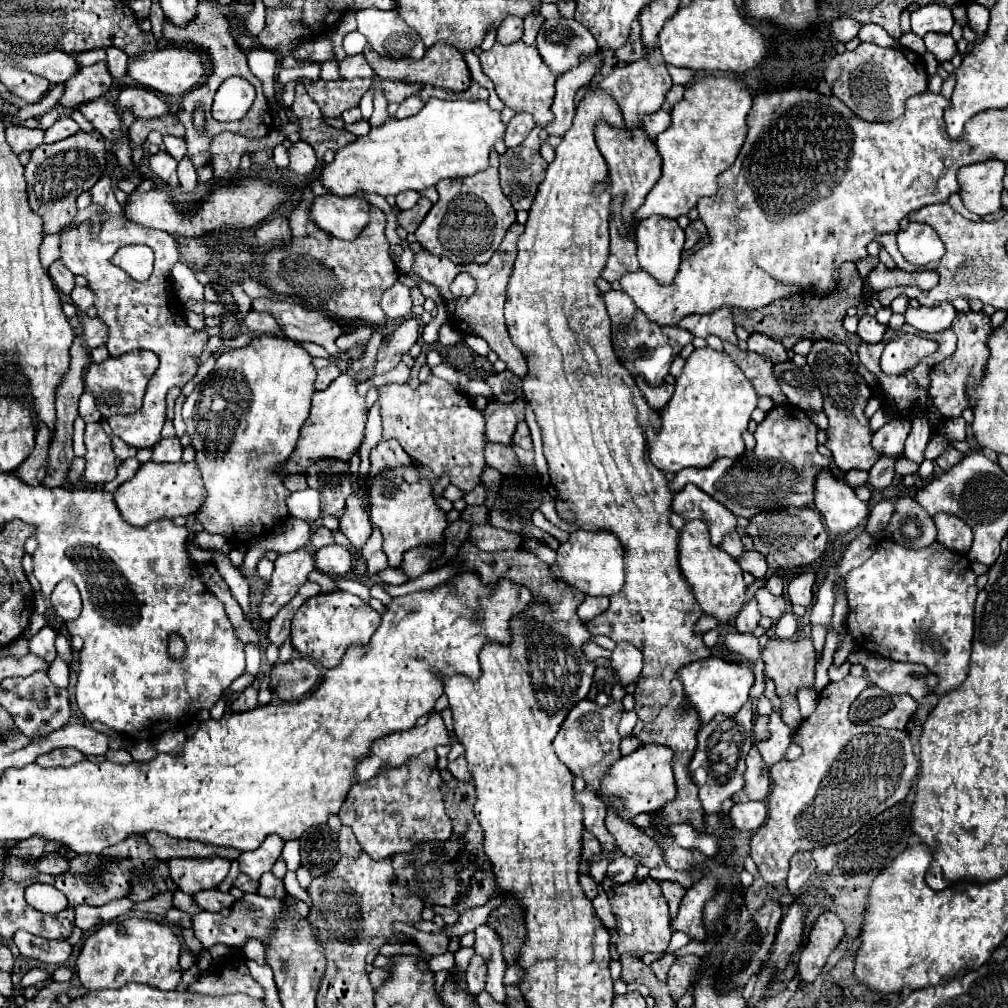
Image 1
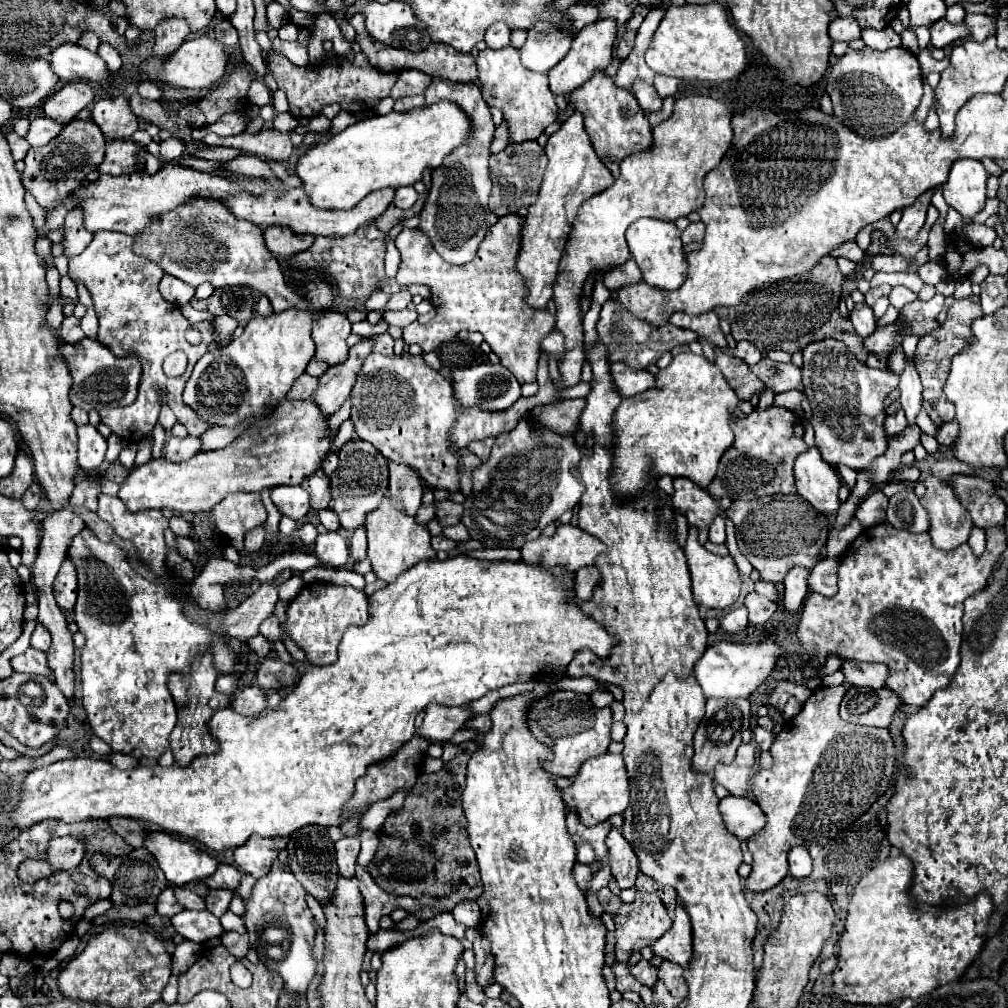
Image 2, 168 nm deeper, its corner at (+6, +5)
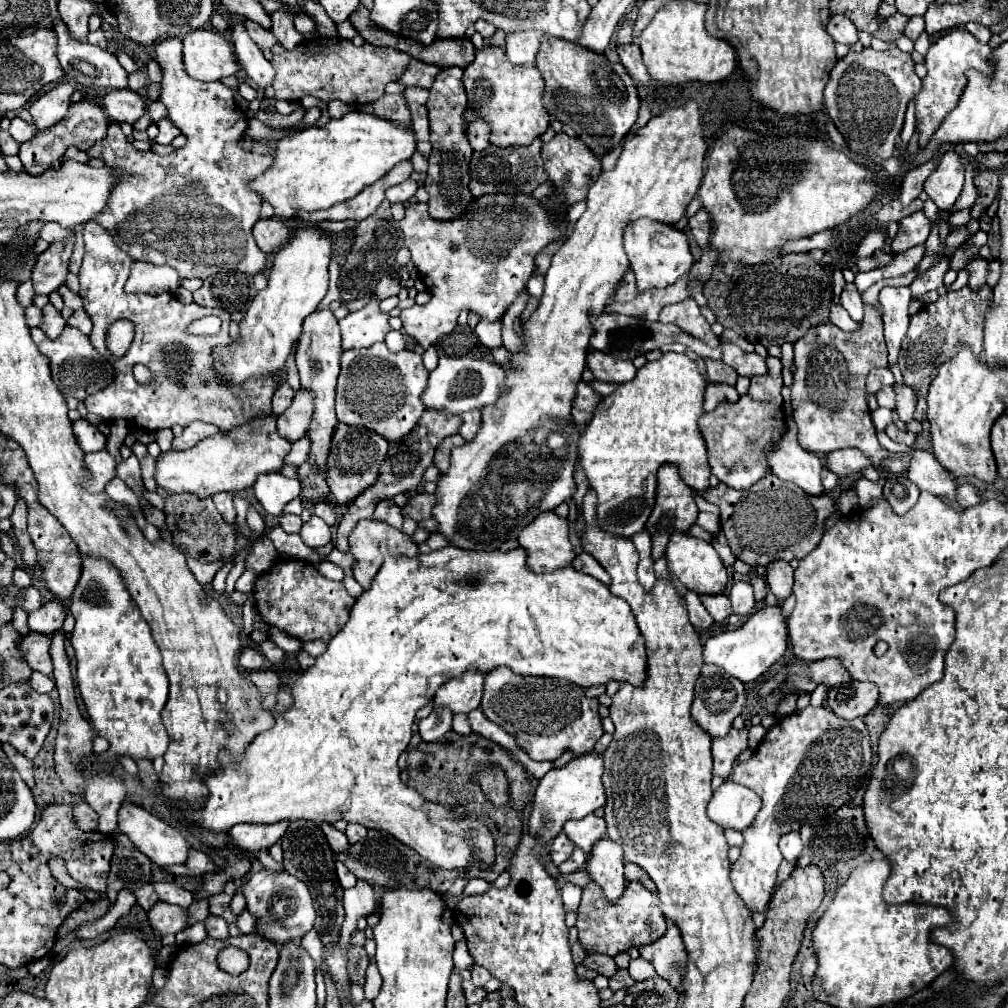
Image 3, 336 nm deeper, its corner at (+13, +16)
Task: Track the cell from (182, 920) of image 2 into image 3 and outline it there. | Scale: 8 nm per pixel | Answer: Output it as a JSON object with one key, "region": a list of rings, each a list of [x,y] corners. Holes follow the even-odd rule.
{"region":[[[156,902],[150,912],[150,926],[154,928],[156,936],[164,936],[164,934],[178,934],[188,926],[188,910],[176,904],[168,904],[168,902]]]}

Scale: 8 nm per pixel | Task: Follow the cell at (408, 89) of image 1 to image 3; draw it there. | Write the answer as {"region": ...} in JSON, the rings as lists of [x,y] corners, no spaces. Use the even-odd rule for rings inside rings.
{"region":[[[410,60],[410,64],[406,66],[406,72],[402,72],[402,76],[396,80],[402,86],[420,86],[420,88],[430,88],[430,84],[434,82],[434,76],[438,74],[440,68],[432,66],[432,64],[424,64],[420,60]]]}

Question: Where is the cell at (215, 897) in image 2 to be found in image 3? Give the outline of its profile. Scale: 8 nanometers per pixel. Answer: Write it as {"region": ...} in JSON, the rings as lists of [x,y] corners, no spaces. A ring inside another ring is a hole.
{"region":[[[196,898],[196,900],[190,904],[188,914],[190,914],[190,918],[192,918],[190,924],[206,920],[206,916],[210,914],[210,912],[208,912],[208,898]]]}

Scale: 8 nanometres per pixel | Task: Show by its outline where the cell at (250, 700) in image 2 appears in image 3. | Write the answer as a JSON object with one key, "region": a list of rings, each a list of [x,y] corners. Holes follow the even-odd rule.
{"region":[[[262,670],[262,672],[252,672],[250,674],[250,680],[252,684],[260,690],[260,696],[262,696],[262,706],[274,706],[274,694],[276,690],[280,688],[280,680],[274,672],[270,670]]]}

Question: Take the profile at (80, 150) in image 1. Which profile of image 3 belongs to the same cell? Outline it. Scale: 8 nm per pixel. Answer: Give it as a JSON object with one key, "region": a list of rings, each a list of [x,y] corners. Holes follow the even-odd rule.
{"region":[[[82,100],[82,102],[72,104],[70,110],[68,110],[68,116],[62,122],[38,132],[38,136],[34,136],[30,142],[20,144],[20,154],[18,156],[24,164],[24,170],[32,176],[38,176],[38,174],[54,168],[54,162],[62,162],[64,154],[70,146],[76,146],[76,148],[86,152],[92,144],[96,144],[98,140],[102,140],[106,136],[108,124],[110,124],[108,116],[92,100]]]}

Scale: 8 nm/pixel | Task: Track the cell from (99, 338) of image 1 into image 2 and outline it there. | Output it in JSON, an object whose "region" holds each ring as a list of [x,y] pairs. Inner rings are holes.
{"region":[[[73,315],[65,317],[63,325],[59,329],[59,337],[61,337],[63,343],[77,343],[77,341],[81,341],[85,337],[85,333],[79,327],[79,319],[73,317]]]}

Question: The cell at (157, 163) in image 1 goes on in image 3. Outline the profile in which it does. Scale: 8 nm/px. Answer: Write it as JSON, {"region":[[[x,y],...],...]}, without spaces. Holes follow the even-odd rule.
{"region":[[[168,118],[160,120],[160,122],[158,122],[158,128],[160,128],[160,134],[156,136],[156,142],[158,142],[158,144],[172,144],[172,140],[180,134],[180,130],[178,130]]]}

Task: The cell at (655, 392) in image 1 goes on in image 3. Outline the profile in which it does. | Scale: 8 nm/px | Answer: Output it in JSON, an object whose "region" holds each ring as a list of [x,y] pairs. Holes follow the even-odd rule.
{"region":[[[598,350],[586,358],[586,366],[600,382],[622,384],[622,382],[630,382],[636,376],[636,368],[632,360],[618,360],[612,354],[598,352]]]}

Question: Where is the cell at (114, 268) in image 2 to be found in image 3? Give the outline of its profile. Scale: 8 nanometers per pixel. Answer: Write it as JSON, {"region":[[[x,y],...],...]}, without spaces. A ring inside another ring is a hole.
{"region":[[[90,220],[84,224],[84,244],[86,254],[78,278],[84,310],[94,322],[90,340],[92,346],[116,368],[114,382],[104,392],[96,392],[84,400],[88,412],[104,420],[124,418],[152,432],[160,428],[172,428],[174,424],[188,426],[194,420],[216,424],[222,432],[226,432],[272,410],[272,376],[252,378],[238,388],[226,388],[226,378],[218,376],[210,366],[210,348],[216,344],[228,344],[230,340],[230,314],[226,310],[204,308],[196,302],[182,304],[174,294],[128,294],[124,284],[130,276],[130,264],[134,264],[134,260],[114,244],[110,232],[106,232],[106,228],[102,228],[98,222]],[[208,314],[216,314],[222,320],[222,330],[216,336],[186,334],[186,326],[192,320],[204,318]],[[118,320],[130,320],[136,326],[134,340],[122,358],[116,358],[106,346],[108,328]],[[138,362],[146,364],[154,374],[158,374],[160,382],[154,386],[140,386],[132,376],[132,366]]]}

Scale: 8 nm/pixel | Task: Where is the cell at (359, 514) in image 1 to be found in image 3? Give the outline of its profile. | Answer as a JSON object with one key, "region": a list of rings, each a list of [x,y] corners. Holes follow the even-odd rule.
{"region":[[[338,424],[332,436],[332,448],[328,456],[328,470],[326,470],[326,482],[334,496],[334,500],[340,506],[350,504],[360,492],[370,488],[374,480],[378,478],[382,460],[386,460],[388,442],[382,440],[376,432],[370,432],[366,428],[354,428],[346,424]]]}

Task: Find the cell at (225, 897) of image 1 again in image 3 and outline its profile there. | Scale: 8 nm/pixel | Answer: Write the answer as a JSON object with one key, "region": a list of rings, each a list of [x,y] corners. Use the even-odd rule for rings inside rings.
{"region":[[[156,882],[154,884],[154,890],[158,892],[158,896],[160,896],[162,902],[178,904],[182,908],[188,908],[192,904],[192,900],[194,900],[194,894],[192,892],[180,888],[180,886],[172,884],[172,882]]]}

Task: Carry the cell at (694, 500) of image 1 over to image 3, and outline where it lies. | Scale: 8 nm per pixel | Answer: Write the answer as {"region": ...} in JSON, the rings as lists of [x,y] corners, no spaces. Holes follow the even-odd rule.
{"region":[[[664,464],[660,470],[658,470],[658,488],[656,488],[656,504],[654,504],[654,510],[646,522],[646,528],[650,530],[652,534],[652,556],[654,560],[662,554],[662,550],[666,548],[666,536],[670,536],[672,532],[680,530],[680,532],[688,532],[694,524],[696,524],[696,518],[698,518],[698,506],[696,506],[696,496],[698,492],[694,492],[694,488],[686,488],[684,480],[680,478],[678,470],[674,468],[674,464]]]}

